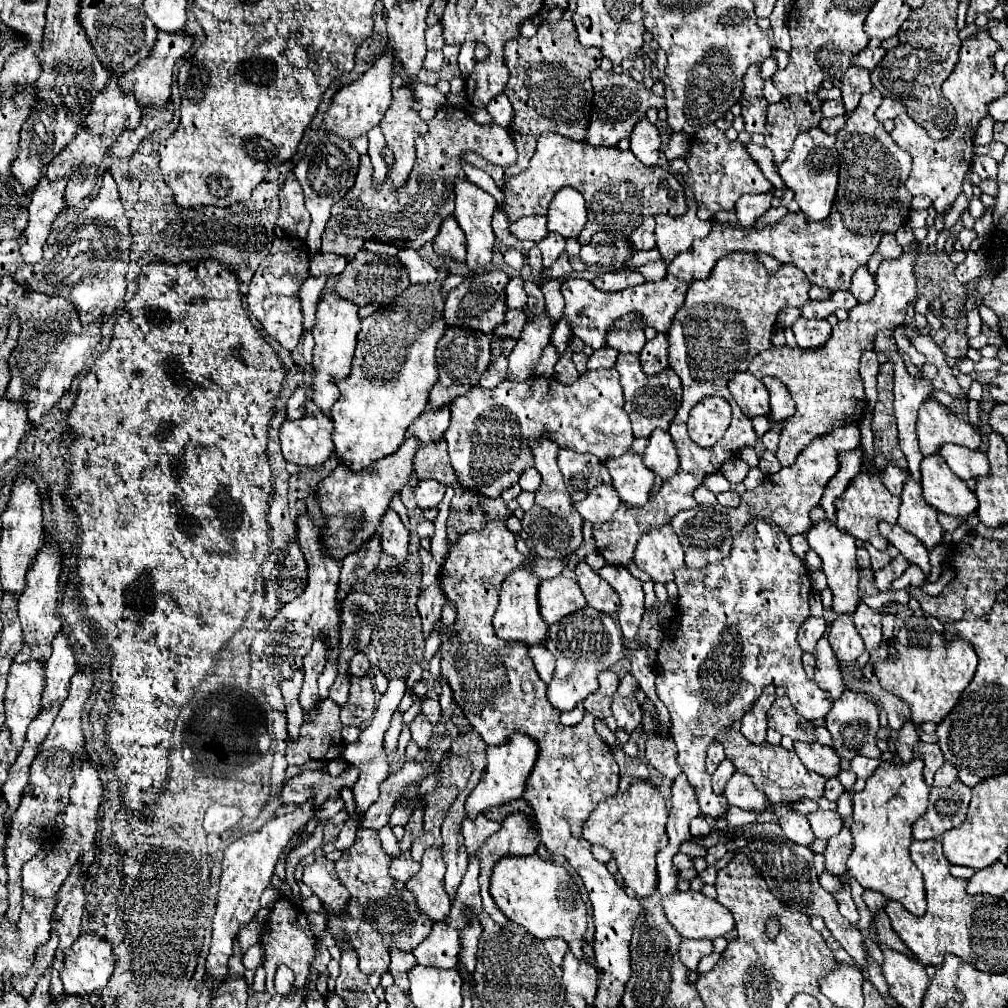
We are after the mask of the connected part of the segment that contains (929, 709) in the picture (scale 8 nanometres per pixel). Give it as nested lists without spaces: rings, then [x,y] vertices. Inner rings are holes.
[[[908,616],[894,636],[894,648],[898,652],[896,660],[878,660],[872,664],[880,686],[910,704],[914,724],[938,722],[958,702],[960,694],[974,678],[978,656],[972,644],[964,638],[946,642],[926,618]]]

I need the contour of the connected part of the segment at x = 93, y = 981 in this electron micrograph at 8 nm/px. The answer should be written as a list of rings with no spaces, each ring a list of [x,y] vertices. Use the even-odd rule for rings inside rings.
[[[80,932],[80,938],[72,944],[72,950],[66,952],[64,970],[62,970],[60,978],[62,978],[66,994],[84,996],[84,994],[102,990],[108,984],[112,972],[114,972],[114,954],[112,954],[110,942],[106,942],[104,938],[100,938],[94,932]]]

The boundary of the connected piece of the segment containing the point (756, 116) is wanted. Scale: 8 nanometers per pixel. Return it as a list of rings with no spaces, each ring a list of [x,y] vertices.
[[[752,64],[744,74],[744,94],[742,94],[742,116],[748,134],[762,132],[766,124],[768,102],[764,102],[762,96],[764,82],[766,80],[760,76],[760,64]]]

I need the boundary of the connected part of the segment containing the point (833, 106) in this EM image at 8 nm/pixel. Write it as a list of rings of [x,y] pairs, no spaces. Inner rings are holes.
[[[826,100],[824,106],[822,106],[822,114],[824,114],[826,118],[834,118],[834,116],[846,114],[844,102],[842,102],[842,100]]]

